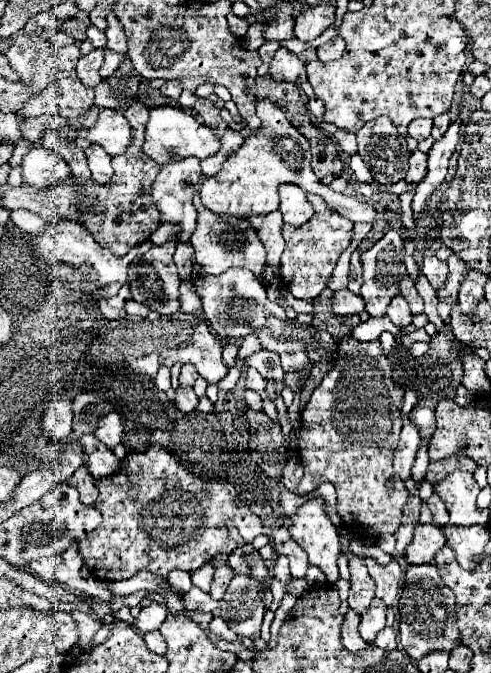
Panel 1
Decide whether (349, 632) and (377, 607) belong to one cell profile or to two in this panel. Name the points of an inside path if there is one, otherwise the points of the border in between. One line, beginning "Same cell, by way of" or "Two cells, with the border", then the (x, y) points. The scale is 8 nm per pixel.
Two cells, with the border (361, 614), (359, 633), (361, 634), (361, 637), (366, 641), (366, 643)

